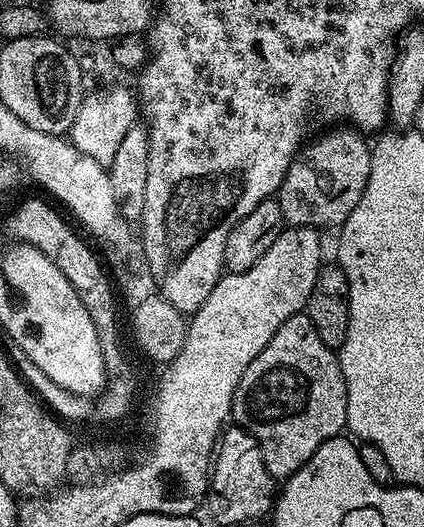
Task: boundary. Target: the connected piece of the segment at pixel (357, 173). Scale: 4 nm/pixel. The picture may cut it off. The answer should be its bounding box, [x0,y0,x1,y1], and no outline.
[275,126,371,229]

